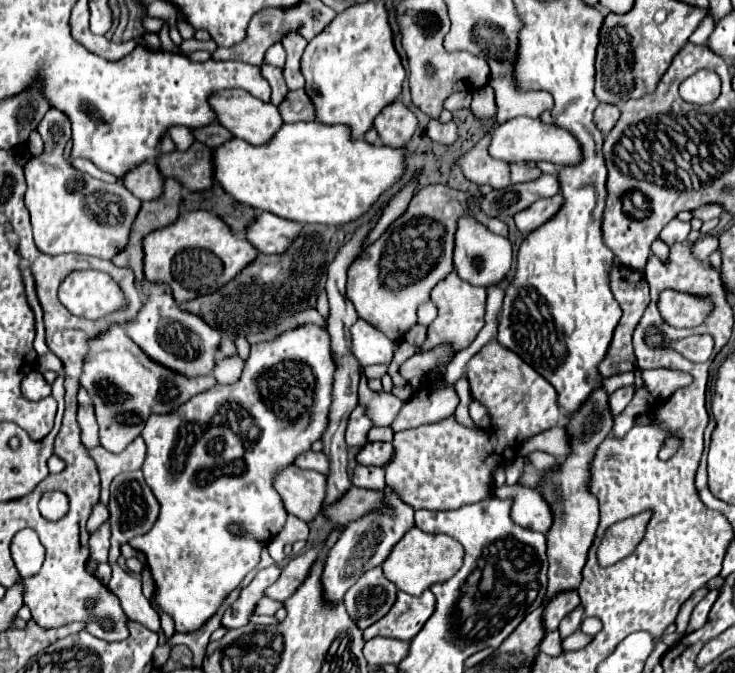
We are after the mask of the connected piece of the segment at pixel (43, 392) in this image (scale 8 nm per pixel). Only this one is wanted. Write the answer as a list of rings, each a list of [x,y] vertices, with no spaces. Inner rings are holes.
[[[32,370],[22,380],[22,394],[26,400],[32,400],[32,402],[42,400],[42,398],[50,396],[50,384],[44,382],[44,378],[38,370]]]

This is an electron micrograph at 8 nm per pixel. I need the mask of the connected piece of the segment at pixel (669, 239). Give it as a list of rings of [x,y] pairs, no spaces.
[[[674,218],[674,220],[670,220],[670,222],[664,226],[664,230],[660,232],[660,240],[666,242],[668,246],[672,246],[672,244],[676,244],[676,242],[684,242],[688,234],[690,234],[690,222],[682,222],[682,220]]]

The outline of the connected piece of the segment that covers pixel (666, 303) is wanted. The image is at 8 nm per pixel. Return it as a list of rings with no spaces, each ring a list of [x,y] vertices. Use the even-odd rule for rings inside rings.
[[[664,290],[658,306],[662,318],[674,328],[694,328],[710,310],[702,298],[692,298],[690,294],[680,294],[676,290]]]

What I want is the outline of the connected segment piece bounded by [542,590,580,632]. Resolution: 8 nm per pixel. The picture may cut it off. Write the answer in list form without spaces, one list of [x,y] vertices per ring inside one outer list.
[[[562,590],[554,596],[548,598],[544,612],[542,612],[542,626],[546,632],[552,632],[558,628],[560,620],[564,618],[564,614],[568,614],[576,604],[580,604],[578,592],[576,590]]]

